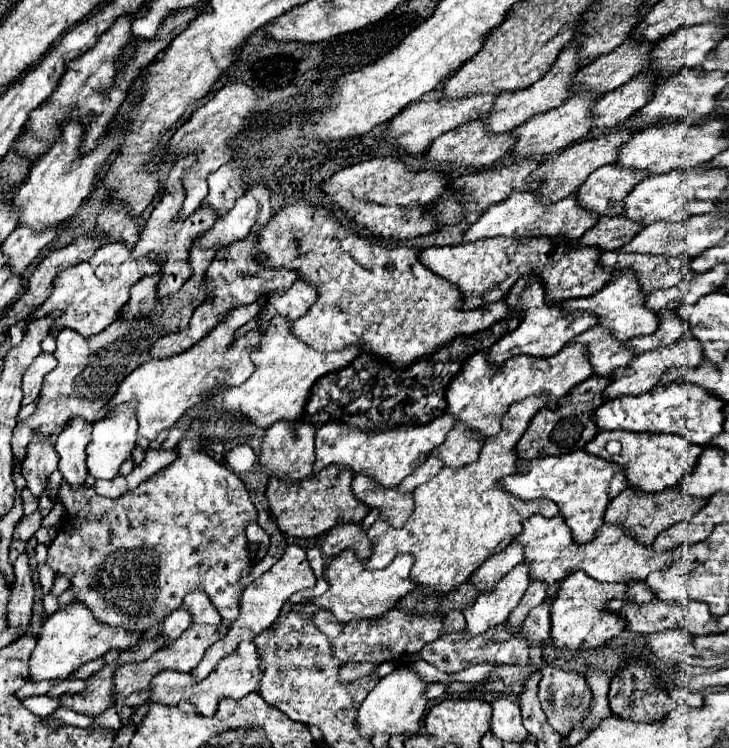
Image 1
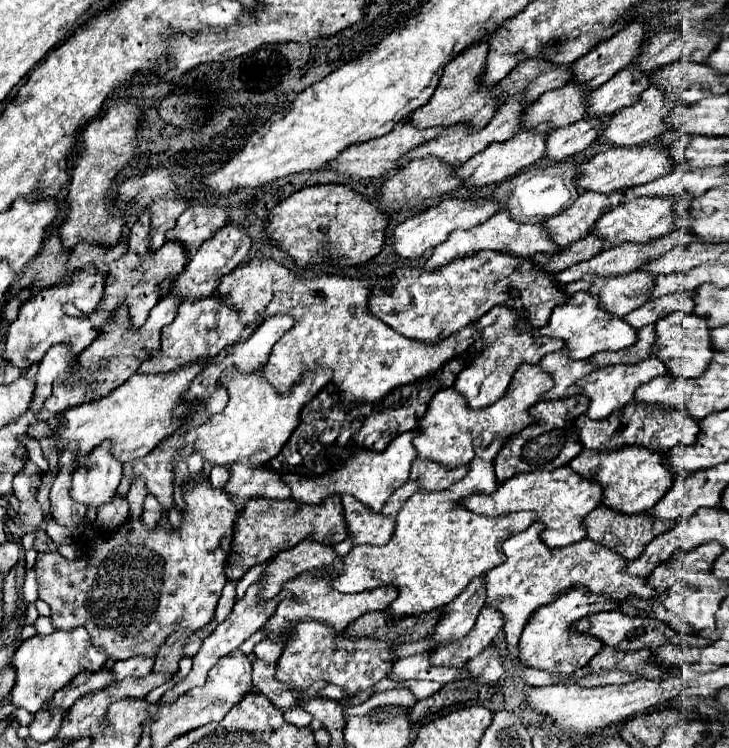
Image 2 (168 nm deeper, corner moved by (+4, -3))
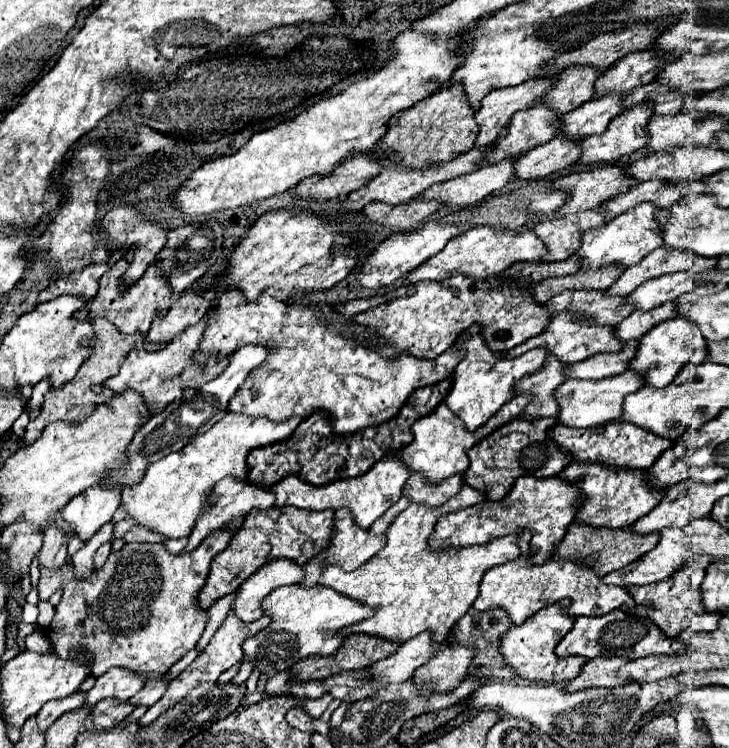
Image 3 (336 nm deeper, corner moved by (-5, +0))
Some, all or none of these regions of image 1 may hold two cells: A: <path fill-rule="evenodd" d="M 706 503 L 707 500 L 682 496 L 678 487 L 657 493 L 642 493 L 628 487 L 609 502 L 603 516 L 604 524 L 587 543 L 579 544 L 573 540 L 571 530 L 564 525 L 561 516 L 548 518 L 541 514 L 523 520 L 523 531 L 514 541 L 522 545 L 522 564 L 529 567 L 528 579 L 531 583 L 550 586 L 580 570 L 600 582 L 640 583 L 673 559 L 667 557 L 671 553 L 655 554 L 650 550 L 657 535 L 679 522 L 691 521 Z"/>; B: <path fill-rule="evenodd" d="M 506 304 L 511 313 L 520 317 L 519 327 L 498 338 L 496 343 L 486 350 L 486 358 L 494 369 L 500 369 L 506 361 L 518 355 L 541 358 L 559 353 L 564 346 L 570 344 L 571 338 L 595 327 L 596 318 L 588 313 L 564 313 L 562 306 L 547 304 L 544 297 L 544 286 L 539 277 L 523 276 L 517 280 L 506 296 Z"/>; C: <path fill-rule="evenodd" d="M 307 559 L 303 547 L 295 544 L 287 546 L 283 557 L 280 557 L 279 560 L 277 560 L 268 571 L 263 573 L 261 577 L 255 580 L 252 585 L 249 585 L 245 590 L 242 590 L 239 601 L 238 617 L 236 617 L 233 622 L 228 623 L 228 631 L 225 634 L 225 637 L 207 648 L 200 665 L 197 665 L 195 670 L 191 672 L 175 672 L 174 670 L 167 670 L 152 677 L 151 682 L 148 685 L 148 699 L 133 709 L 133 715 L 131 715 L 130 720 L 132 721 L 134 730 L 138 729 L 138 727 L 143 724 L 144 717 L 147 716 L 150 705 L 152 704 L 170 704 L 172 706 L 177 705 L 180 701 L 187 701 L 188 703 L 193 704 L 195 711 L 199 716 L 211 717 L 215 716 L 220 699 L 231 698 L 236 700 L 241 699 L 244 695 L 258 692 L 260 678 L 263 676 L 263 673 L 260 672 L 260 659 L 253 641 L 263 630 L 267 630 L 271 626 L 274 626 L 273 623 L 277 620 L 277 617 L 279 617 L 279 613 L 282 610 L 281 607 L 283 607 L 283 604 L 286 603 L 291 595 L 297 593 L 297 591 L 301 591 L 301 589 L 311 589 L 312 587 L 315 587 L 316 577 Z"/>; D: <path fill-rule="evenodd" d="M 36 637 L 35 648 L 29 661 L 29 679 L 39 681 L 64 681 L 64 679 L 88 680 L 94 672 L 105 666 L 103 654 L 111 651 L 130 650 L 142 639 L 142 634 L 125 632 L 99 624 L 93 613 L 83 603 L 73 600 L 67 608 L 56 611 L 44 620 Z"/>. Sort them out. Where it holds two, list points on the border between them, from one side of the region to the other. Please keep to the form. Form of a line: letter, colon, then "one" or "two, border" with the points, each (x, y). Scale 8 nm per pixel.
A: two, border (604, 524), (617, 524), (628, 535), (649, 546)
B: one
C: two, border (252, 641), (244, 639), (204, 678), (195, 680), (190, 675), (190, 672)
D: two, border (101, 657), (98, 656), (83, 662), (66, 678)

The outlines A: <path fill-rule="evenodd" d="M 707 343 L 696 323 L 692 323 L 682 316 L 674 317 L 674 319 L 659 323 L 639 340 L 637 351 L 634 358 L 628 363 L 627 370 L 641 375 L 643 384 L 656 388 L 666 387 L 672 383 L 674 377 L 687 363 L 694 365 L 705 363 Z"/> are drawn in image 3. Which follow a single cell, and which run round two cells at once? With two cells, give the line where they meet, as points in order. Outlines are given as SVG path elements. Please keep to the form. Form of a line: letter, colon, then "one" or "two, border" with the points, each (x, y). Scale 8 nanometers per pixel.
A: one

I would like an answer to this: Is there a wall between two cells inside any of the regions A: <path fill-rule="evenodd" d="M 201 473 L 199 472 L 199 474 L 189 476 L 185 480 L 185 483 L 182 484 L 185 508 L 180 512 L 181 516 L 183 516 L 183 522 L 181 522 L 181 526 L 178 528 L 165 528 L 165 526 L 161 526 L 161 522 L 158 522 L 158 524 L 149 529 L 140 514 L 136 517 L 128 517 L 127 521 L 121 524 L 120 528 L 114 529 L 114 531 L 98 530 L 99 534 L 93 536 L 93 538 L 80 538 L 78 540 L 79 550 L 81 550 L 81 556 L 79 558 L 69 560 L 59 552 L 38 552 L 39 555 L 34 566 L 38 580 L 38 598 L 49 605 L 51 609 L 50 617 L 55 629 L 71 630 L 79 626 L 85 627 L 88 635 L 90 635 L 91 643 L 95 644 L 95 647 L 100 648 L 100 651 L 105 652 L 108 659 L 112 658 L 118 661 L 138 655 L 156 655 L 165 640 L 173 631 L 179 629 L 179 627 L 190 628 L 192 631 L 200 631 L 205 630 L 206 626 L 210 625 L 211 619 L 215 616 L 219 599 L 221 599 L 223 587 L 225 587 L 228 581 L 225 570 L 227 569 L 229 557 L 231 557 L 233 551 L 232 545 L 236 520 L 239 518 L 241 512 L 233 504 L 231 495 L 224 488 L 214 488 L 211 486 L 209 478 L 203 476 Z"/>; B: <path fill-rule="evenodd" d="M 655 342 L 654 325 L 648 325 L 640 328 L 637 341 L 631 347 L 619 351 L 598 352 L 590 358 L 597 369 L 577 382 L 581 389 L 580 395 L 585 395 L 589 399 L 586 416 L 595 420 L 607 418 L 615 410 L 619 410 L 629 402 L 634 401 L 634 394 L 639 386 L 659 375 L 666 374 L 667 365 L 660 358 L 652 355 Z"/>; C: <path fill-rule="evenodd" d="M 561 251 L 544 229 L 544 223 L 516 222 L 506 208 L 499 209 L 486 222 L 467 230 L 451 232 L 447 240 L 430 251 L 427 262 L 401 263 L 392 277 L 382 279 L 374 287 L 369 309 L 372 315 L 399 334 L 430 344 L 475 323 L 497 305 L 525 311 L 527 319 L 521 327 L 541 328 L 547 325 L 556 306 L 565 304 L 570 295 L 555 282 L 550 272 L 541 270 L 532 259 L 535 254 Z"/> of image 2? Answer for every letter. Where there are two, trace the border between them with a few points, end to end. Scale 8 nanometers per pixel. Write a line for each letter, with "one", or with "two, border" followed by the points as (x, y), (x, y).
A: one
B: two, border (651, 355), (634, 363), (609, 364), (605, 367), (597, 368)
C: two, border (531, 257), (480, 250), (454, 258), (433, 270), (425, 270), (422, 264)

